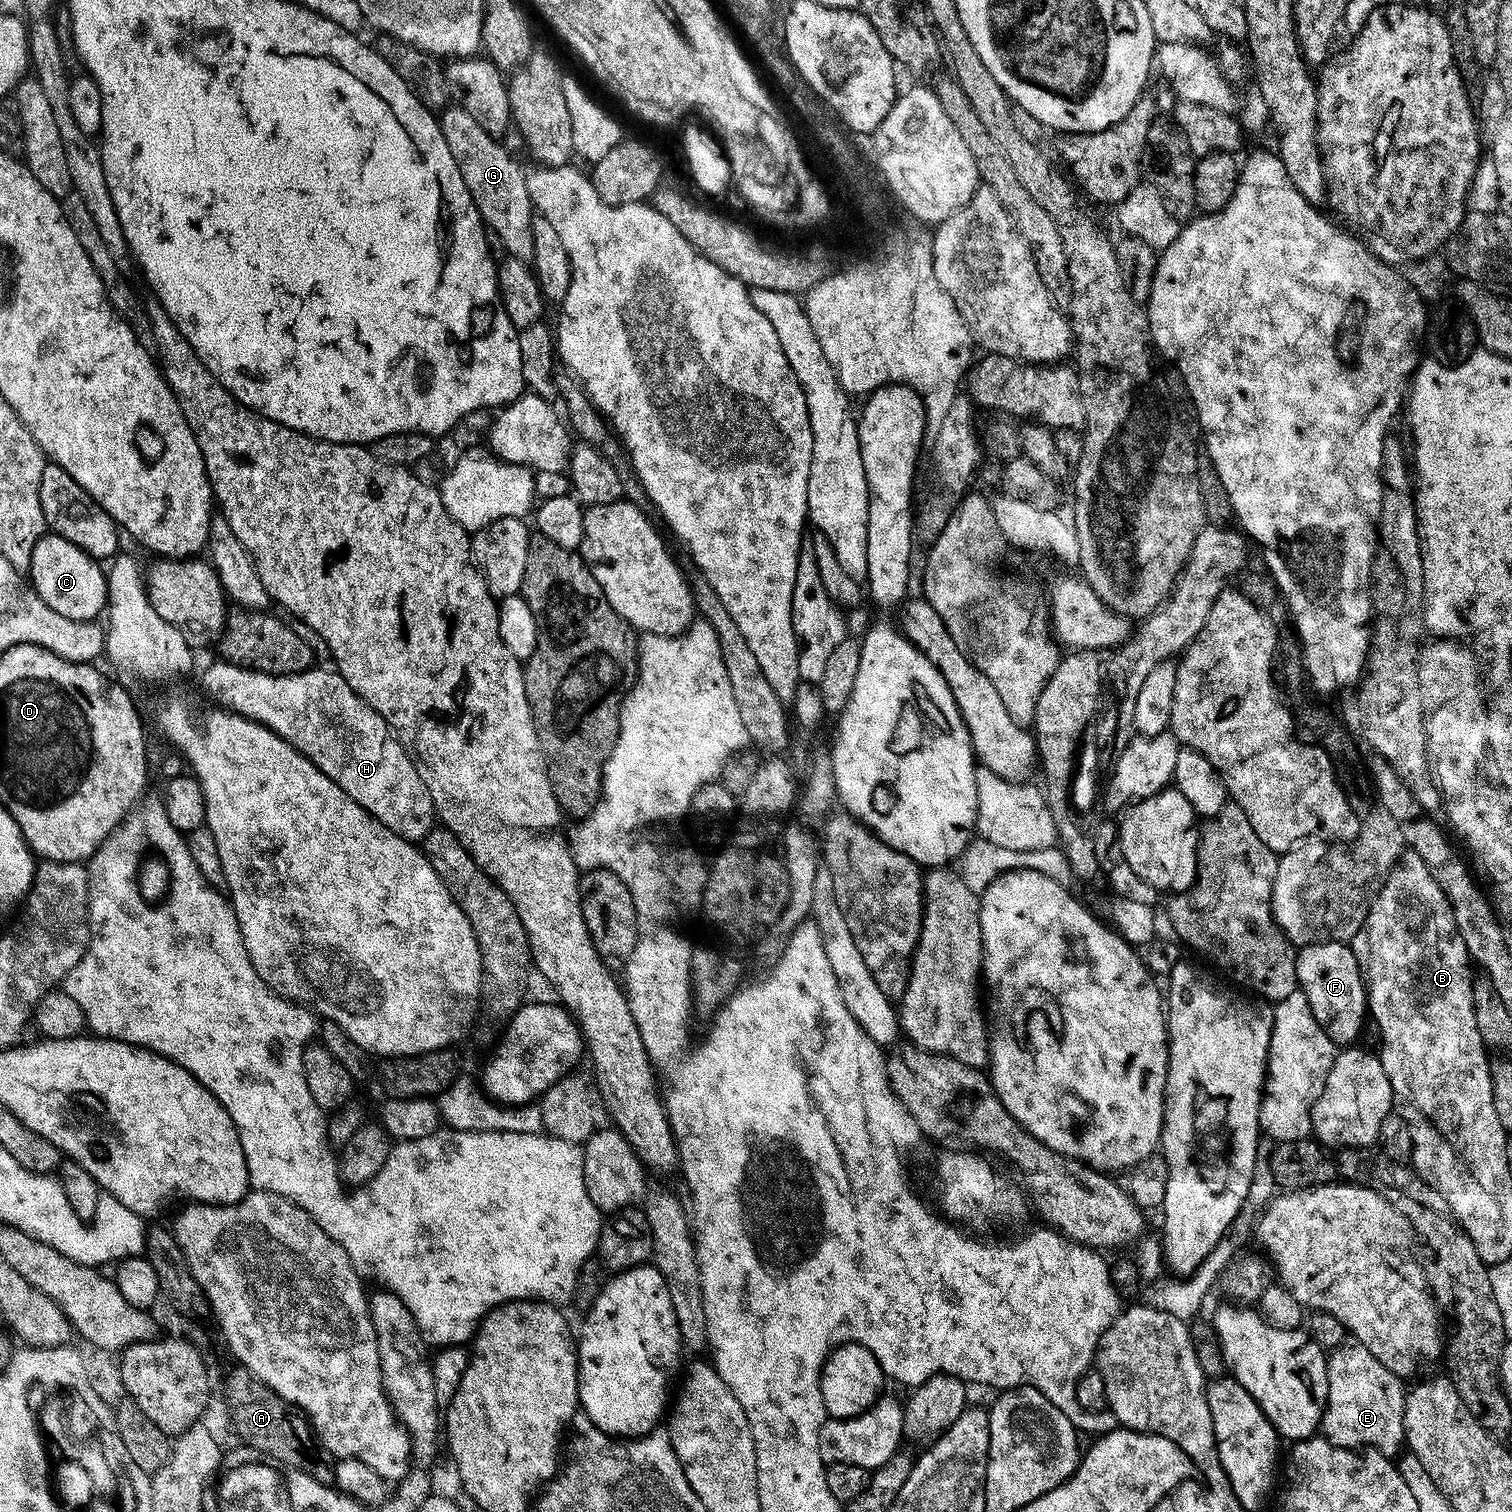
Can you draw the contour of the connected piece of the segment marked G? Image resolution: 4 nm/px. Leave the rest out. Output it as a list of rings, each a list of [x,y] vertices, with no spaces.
[[[448,106],[439,113],[440,129],[458,162],[462,182],[474,198],[474,206],[483,218],[485,227],[501,239],[505,253],[515,260],[529,263],[534,252],[533,224],[534,209],[529,190],[526,188],[525,169],[521,169],[513,156],[492,136],[478,126],[477,120],[459,106]]]

